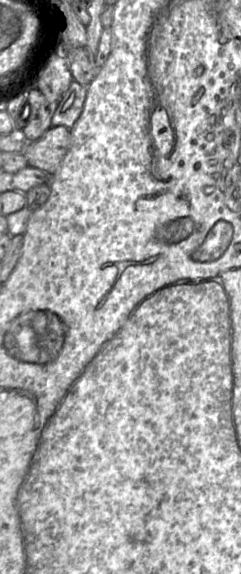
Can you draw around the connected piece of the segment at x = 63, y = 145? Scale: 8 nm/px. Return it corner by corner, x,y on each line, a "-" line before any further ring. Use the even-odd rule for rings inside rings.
57,126
48,129
38,140
27,143
25,145
25,148
23,149
23,152
18,153
23,153
23,155
26,157
28,161
29,166
39,168
44,172
46,172
47,174
53,175
58,170
63,159
68,153
70,145
71,145
71,130
65,126

